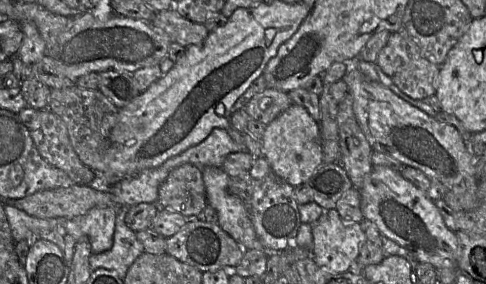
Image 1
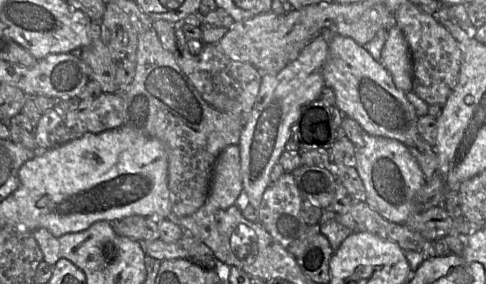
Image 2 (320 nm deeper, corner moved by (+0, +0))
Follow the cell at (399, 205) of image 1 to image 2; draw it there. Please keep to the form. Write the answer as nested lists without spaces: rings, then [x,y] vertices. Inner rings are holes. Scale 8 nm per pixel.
[[[364,130],[362,136],[364,144],[356,148],[355,167],[364,185],[365,201],[386,220],[397,224],[404,224],[414,213],[414,199],[426,182],[423,172],[409,152],[408,147],[402,142],[387,137],[370,135]]]

